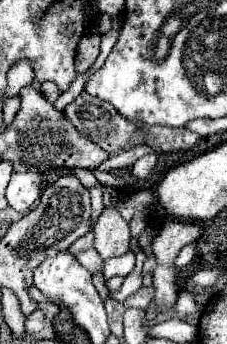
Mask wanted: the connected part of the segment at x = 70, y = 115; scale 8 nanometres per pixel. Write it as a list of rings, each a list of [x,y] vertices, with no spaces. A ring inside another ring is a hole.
[[[82,92],[72,104],[68,104],[64,114],[78,128],[78,132],[82,132],[82,136],[88,136],[88,140],[110,154],[118,154],[126,148],[136,132],[136,126],[124,120],[112,104],[94,98],[88,92]]]

